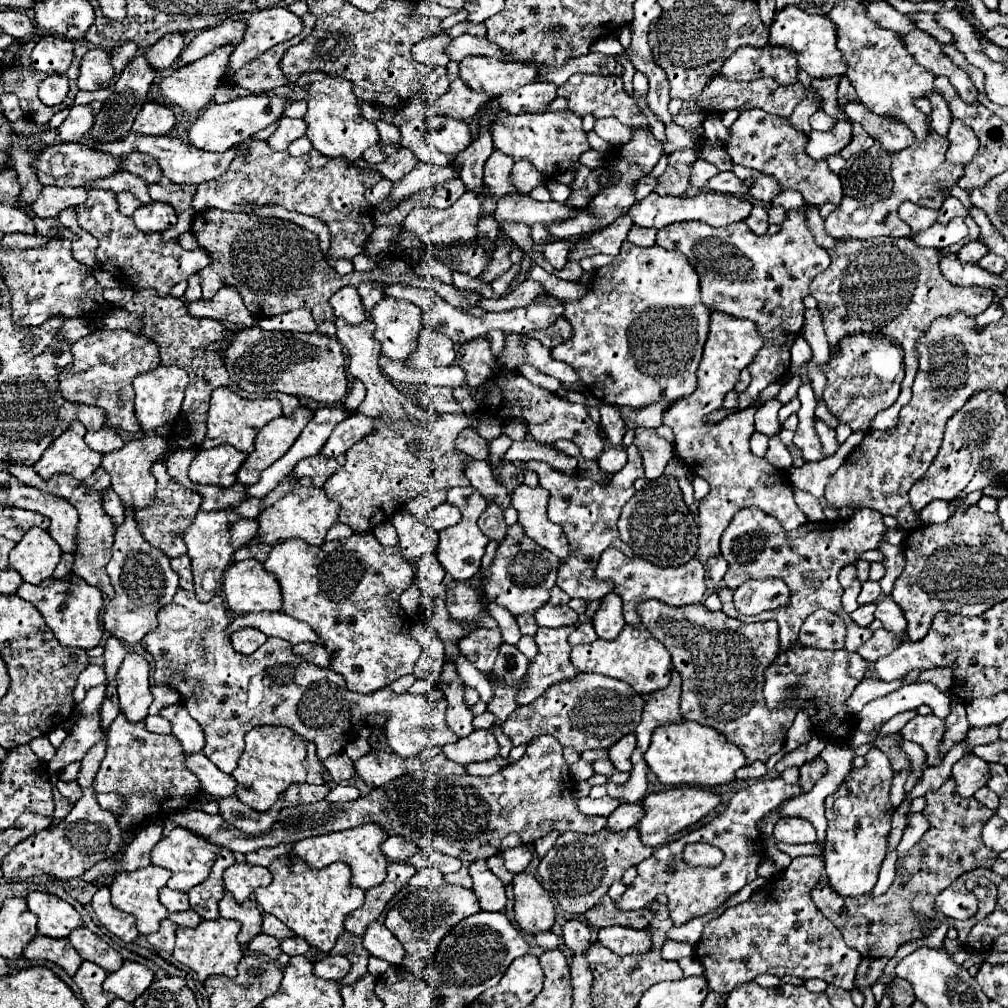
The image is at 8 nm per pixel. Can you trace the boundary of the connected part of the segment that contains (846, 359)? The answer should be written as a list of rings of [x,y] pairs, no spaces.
[[[869,334],[845,336],[839,344],[841,356],[831,356],[827,368],[827,386],[823,392],[823,402],[827,410],[853,428],[853,432],[867,432],[873,416],[889,408],[901,388],[905,376],[903,370],[903,348],[887,338],[873,338]]]

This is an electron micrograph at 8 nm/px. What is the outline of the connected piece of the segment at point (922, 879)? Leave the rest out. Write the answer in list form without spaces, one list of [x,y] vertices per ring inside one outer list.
[[[949,778],[941,788],[927,792],[925,796],[943,796],[943,808],[935,804],[927,806],[931,830],[927,832],[925,866],[921,858],[899,860],[896,875],[898,882],[891,884],[887,894],[881,894],[875,900],[871,896],[835,896],[831,888],[821,884],[815,888],[815,892],[811,892],[815,894],[815,906],[837,926],[837,930],[843,934],[845,944],[849,948],[855,948],[865,958],[893,958],[901,944],[919,938],[919,924],[923,924],[923,916],[935,916],[935,920],[943,922],[945,916],[935,910],[935,898],[963,872],[975,868],[993,868],[993,864],[997,862],[997,852],[989,850],[981,840],[981,826],[993,814],[993,810],[987,810],[975,798],[959,796],[953,778]]]

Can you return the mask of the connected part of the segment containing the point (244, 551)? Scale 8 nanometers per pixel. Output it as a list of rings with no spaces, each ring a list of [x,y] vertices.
[[[253,544],[253,546],[243,546],[233,554],[233,560],[245,560],[245,558],[255,558],[259,562],[265,562],[269,552],[271,552],[271,544]]]

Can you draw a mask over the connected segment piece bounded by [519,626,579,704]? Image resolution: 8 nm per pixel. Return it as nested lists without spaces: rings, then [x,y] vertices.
[[[573,626],[563,628],[539,628],[535,634],[535,642],[539,654],[529,662],[527,670],[527,688],[519,692],[519,704],[531,704],[543,692],[561,680],[575,678],[579,670],[571,664],[569,654],[571,646],[567,636],[573,632]]]

